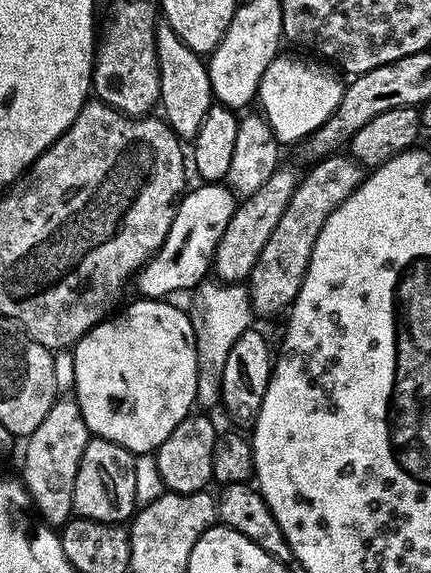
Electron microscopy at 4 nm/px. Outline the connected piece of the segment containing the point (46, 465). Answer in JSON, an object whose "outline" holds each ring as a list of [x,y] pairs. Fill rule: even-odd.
{"outline":[[[57,398],[56,404],[46,413],[46,421],[34,429],[34,433],[27,436],[24,447],[24,479],[22,486],[28,492],[31,506],[41,515],[43,522],[53,529],[59,529],[73,518],[72,502],[74,501],[74,477],[78,477],[78,461],[82,461],[82,453],[86,453],[86,445],[90,438],[88,426],[80,412],[75,398]]]}

